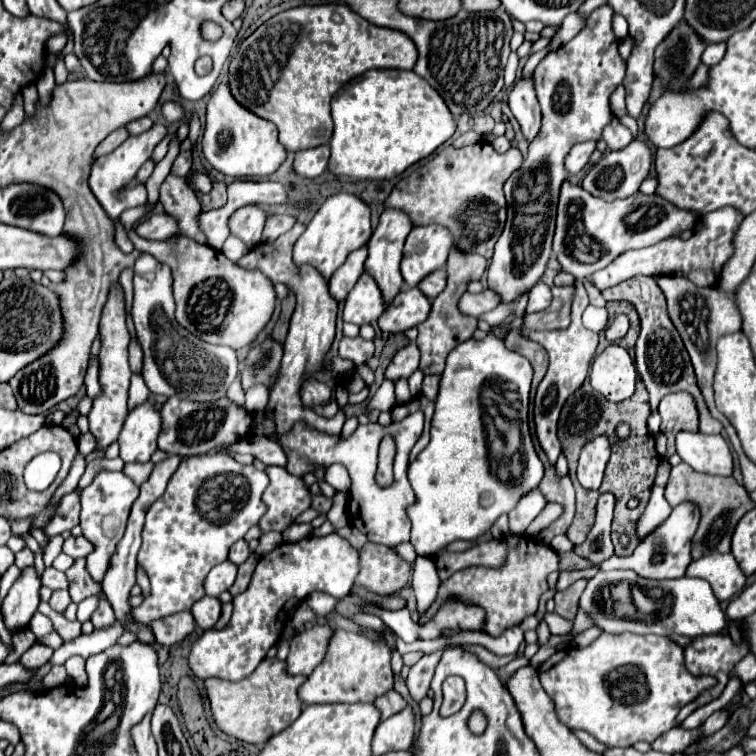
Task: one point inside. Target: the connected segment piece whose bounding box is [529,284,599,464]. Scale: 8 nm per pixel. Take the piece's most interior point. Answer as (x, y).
(570, 351)

